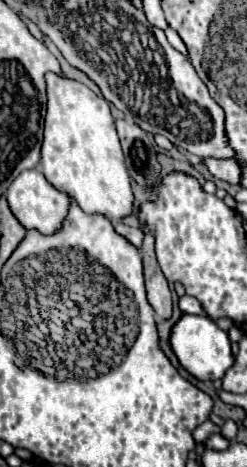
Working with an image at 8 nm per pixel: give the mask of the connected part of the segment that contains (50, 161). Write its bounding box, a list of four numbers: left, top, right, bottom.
[40,74,136,222]

